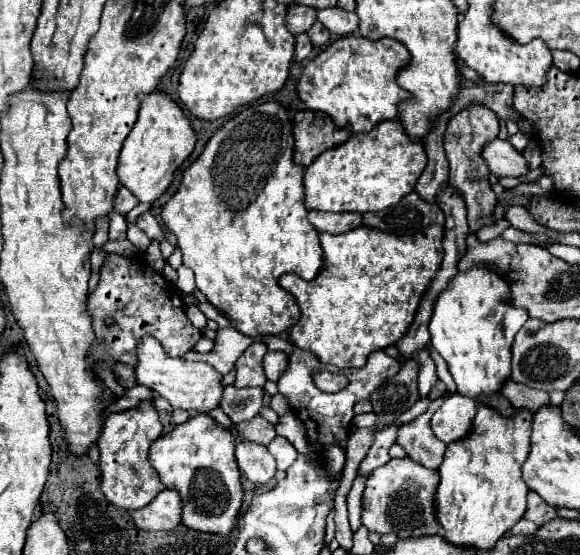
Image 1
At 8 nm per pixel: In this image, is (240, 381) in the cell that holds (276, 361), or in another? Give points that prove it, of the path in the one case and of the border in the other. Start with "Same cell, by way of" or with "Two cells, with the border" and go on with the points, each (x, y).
Two cells, with the border (268, 351), (266, 357), (263, 357), (264, 372), (268, 380)

